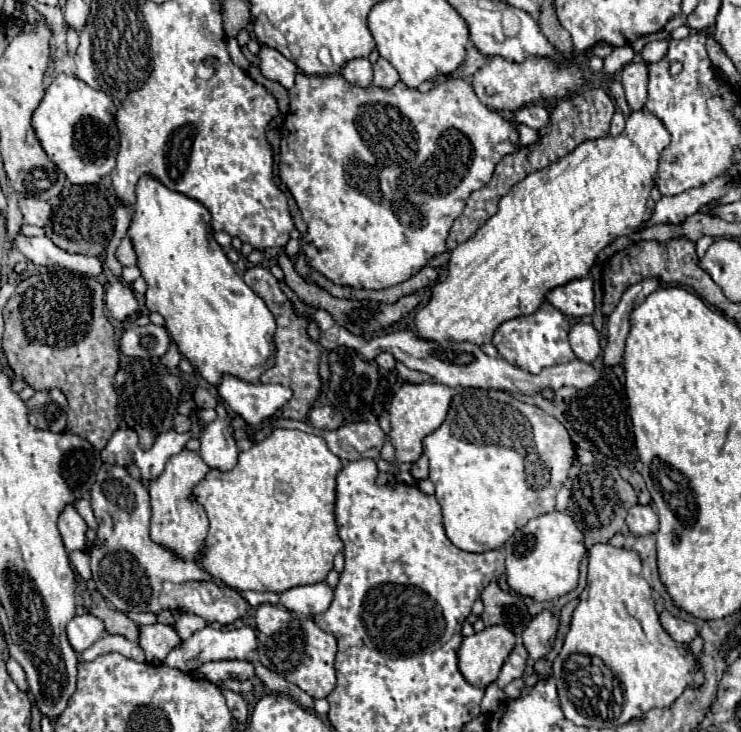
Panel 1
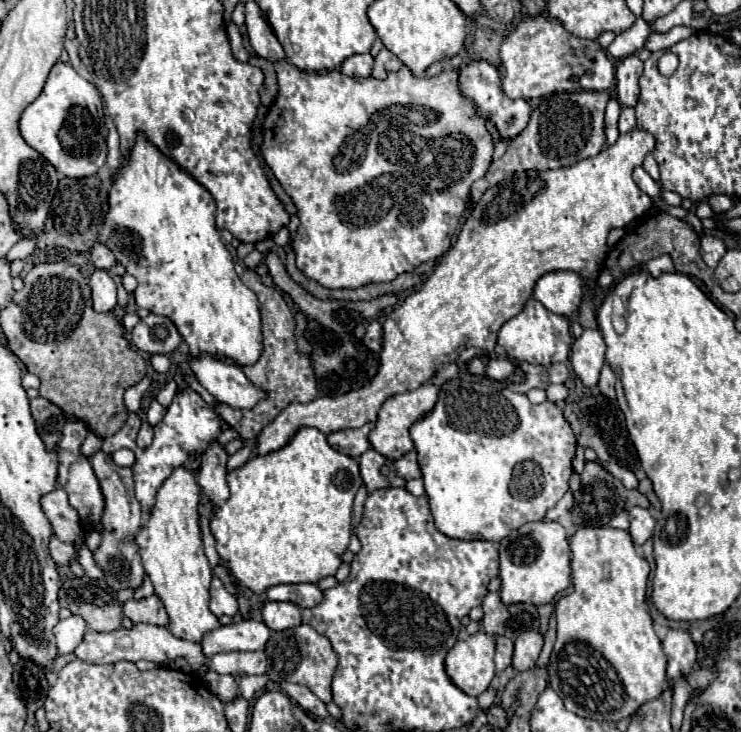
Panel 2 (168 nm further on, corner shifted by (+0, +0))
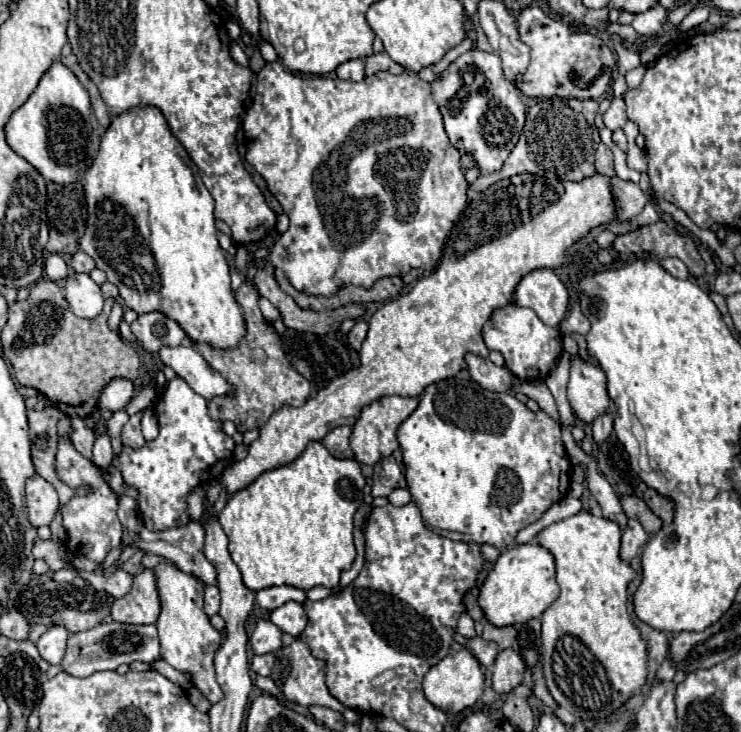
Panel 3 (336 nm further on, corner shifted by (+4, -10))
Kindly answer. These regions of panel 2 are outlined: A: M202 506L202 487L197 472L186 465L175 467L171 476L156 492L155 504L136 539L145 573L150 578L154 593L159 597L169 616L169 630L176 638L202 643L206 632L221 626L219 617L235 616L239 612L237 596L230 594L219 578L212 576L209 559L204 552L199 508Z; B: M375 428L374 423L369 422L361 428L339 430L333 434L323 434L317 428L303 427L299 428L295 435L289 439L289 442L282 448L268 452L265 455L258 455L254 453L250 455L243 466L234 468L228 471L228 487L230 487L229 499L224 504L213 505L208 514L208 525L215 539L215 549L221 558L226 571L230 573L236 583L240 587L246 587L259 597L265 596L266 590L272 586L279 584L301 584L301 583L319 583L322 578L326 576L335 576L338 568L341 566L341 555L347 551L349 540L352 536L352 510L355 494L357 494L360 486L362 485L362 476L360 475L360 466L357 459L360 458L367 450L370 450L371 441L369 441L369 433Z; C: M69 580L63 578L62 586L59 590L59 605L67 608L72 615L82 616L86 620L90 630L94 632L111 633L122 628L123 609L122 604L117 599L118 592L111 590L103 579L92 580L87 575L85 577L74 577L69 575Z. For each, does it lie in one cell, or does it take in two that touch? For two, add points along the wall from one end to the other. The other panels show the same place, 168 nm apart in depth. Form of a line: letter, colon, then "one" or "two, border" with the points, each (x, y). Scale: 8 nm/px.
A: two, border (214, 577), (209, 586), (208, 609), (218, 619)
B: two, border (326, 435), (325, 439), (332, 447), (356, 460)
C: one

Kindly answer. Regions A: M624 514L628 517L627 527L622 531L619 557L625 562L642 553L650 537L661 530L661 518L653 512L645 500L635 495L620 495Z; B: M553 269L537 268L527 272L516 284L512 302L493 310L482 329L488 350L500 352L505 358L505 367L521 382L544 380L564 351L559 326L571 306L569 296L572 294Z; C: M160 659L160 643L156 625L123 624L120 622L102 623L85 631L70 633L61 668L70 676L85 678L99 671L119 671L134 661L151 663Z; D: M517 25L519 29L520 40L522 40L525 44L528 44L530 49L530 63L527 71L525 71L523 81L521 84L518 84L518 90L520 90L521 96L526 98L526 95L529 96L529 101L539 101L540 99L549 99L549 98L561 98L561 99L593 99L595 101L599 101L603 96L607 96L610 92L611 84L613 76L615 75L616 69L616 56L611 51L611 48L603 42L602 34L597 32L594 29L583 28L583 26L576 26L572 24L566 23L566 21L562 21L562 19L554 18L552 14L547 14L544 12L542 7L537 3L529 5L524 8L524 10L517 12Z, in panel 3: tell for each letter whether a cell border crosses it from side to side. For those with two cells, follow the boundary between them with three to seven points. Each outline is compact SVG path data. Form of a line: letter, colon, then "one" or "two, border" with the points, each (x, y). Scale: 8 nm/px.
A: two, border (628, 519), (636, 519), (651, 535)
B: two, border (512, 301), (519, 305), (530, 307), (543, 322), (558, 327)
C: one
D: one

